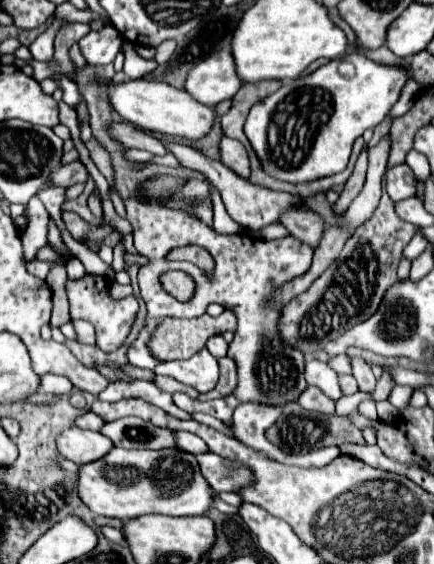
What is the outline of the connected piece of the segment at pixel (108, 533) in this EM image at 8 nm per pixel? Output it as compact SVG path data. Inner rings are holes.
M99 526L99 534L103 534L107 540L113 540L113 542L119 542L119 544L125 544L125 538L123 538L123 532L119 528L111 528L111 526Z

